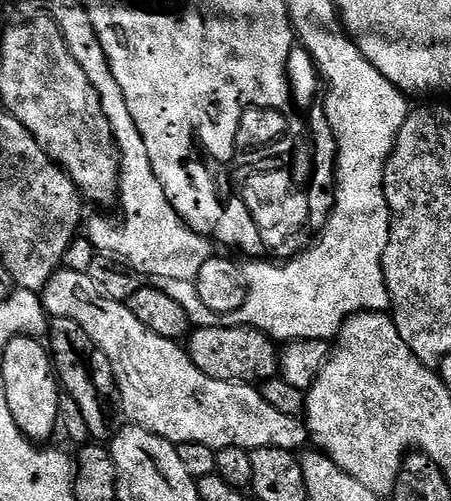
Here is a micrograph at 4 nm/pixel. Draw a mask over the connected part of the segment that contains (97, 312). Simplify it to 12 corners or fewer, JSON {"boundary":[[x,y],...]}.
{"boundary":[[84,270],[39,302],[117,377],[132,426],[174,445],[297,453],[300,418],[207,377]]}

